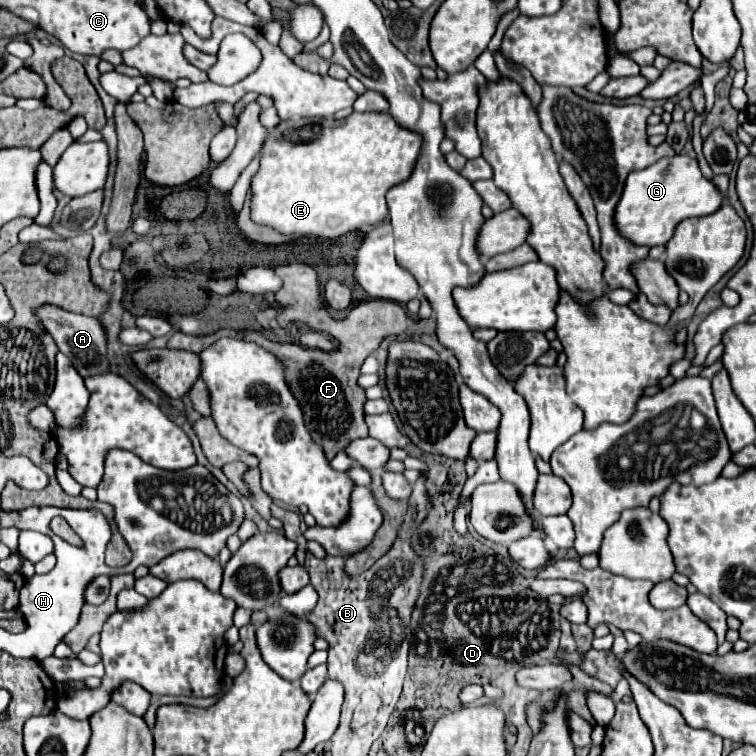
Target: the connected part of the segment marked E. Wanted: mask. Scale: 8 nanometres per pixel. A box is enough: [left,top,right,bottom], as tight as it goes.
[251,113,423,239]

